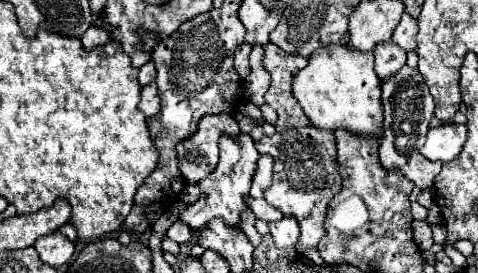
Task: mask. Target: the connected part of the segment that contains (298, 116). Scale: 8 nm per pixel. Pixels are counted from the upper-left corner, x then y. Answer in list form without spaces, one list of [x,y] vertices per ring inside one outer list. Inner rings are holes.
[[[272,42],[264,44],[264,66],[272,76],[272,82],[268,92],[264,94],[264,100],[278,112],[278,122],[274,126],[276,132],[256,142],[256,148],[260,154],[274,156],[274,176],[272,176],[272,186],[264,194],[266,202],[282,210],[284,216],[292,216],[298,220],[302,230],[300,246],[310,248],[310,246],[318,246],[320,238],[324,236],[326,206],[330,198],[334,198],[340,192],[342,180],[336,168],[338,164],[336,164],[334,134],[312,128],[312,124],[308,122],[308,118],[304,116],[300,104],[292,94],[292,78],[306,64],[308,60],[298,54],[288,54],[278,46],[274,46]]]

